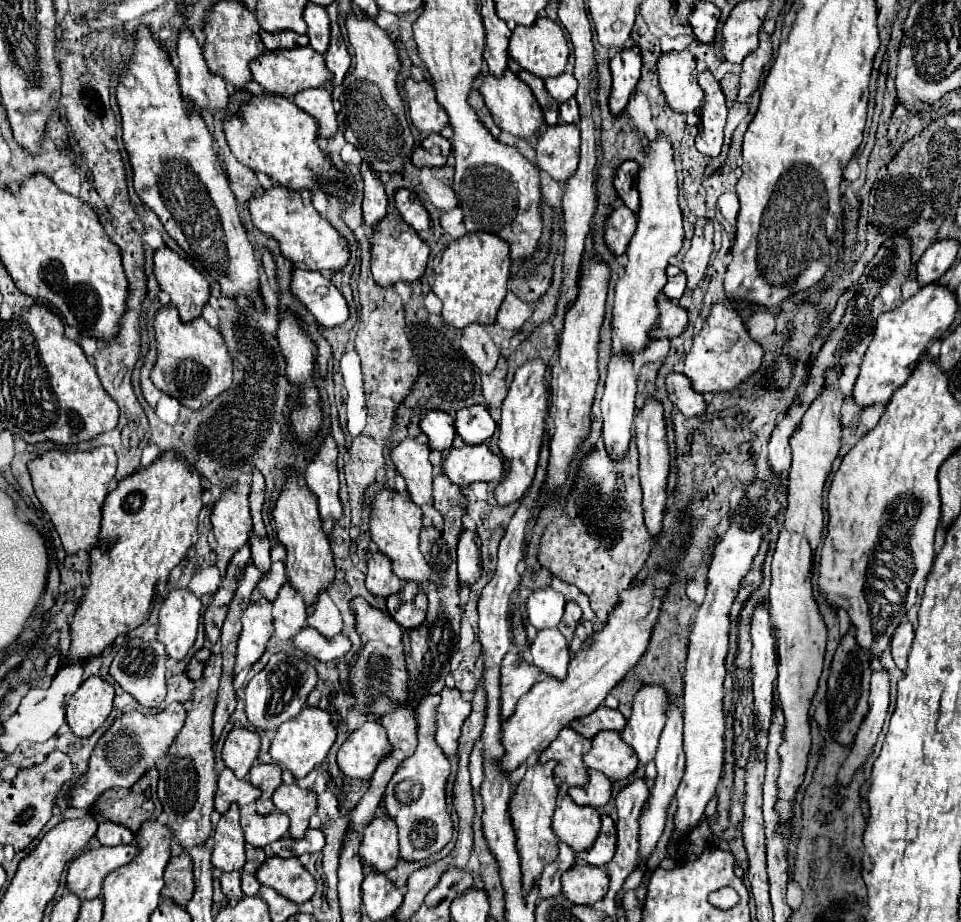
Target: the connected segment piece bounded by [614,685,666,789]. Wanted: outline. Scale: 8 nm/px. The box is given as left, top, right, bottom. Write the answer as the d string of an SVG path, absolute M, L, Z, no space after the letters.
M644 685L636 697L634 697L634 705L632 705L632 715L626 721L626 727L620 731L620 737L626 745L630 745L638 757L638 769L634 773L634 777L626 777L626 781L616 781L614 789L626 787L630 781L644 777L646 765L654 759L656 755L656 745L658 745L658 737L664 729L664 711L666 711L666 689L662 685Z

